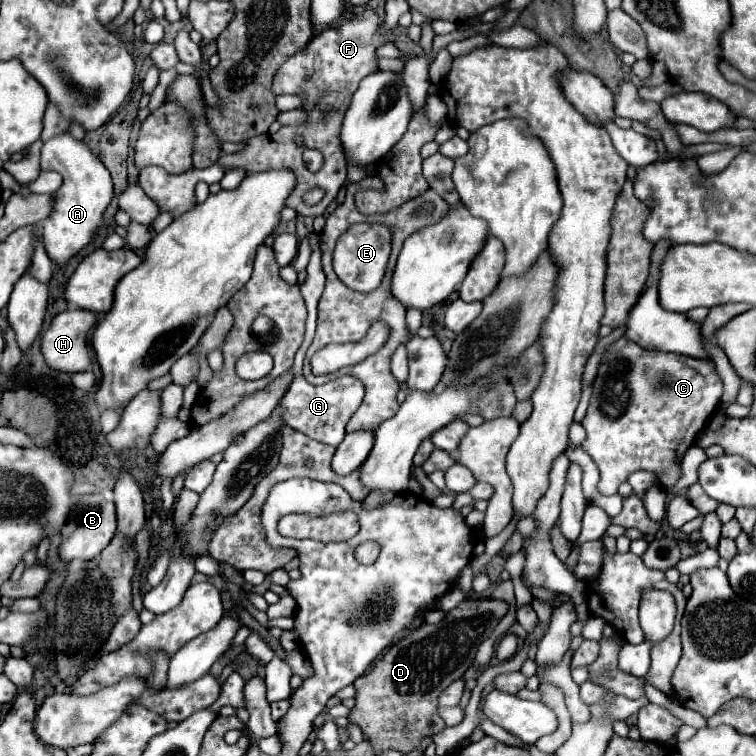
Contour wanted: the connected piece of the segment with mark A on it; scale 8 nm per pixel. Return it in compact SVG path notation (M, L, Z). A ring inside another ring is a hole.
M63 131L43 143L41 167L57 171L63 177L63 185L53 193L53 211L41 223L41 235L49 257L63 265L77 251L81 251L99 229L103 213L113 199L113 183L99 157L93 155L89 147L75 139L69 131Z

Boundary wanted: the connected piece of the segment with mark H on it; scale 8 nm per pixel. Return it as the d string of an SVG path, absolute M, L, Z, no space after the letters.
M67 309L59 315L53 317L49 329L41 337L41 353L45 363L61 373L79 373L79 371L89 371L91 369L91 359L89 359L89 349L87 349L87 333L95 325L97 317L91 311L85 309Z

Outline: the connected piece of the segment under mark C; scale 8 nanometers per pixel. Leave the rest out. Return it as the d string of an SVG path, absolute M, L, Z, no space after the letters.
M621 337L603 355L593 383L593 395L581 425L587 431L581 447L601 471L599 493L615 495L619 485L639 469L661 475L665 489L681 477L681 459L695 445L701 429L717 411L723 383L713 361L677 353L647 351Z

